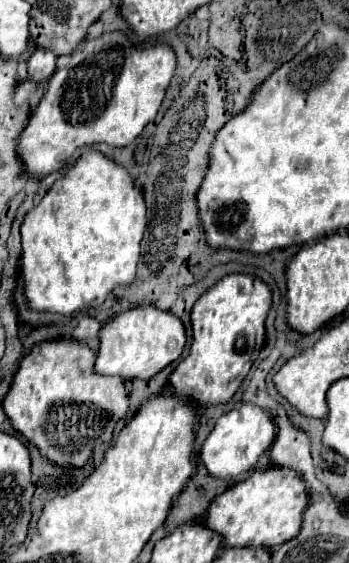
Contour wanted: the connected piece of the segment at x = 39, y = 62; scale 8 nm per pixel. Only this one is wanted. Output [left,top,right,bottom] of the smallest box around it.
[28,49,56,83]

